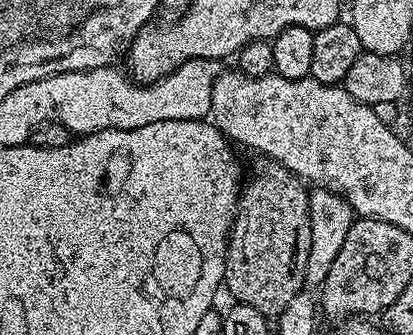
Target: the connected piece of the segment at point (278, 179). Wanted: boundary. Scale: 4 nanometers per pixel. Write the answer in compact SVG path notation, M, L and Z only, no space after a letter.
M257 159L252 168L252 177L243 181L236 216L228 231L228 243L224 253L224 283L231 298L237 304L254 306L263 316L276 318L286 310L294 296L305 287L307 255L312 245L312 219L308 209L308 193L305 181L283 168L279 160Z

